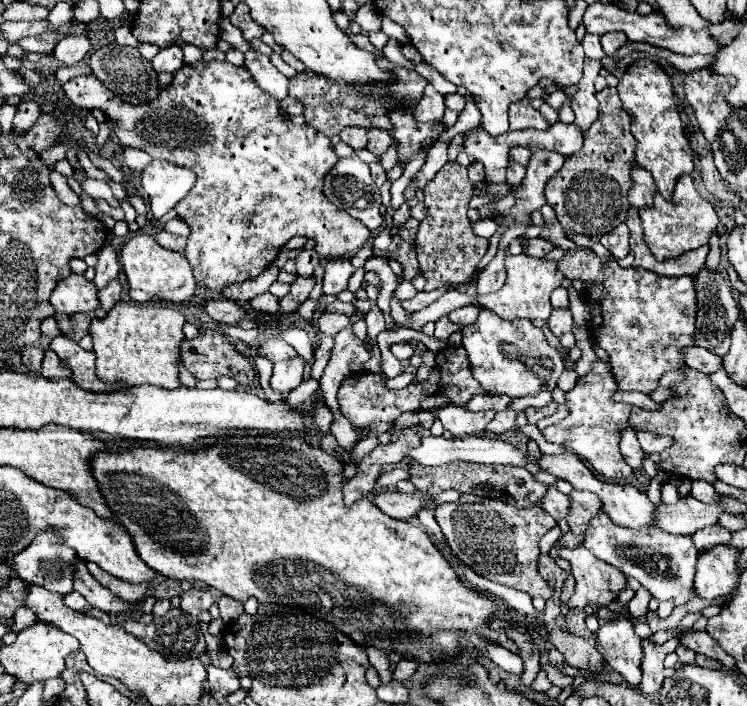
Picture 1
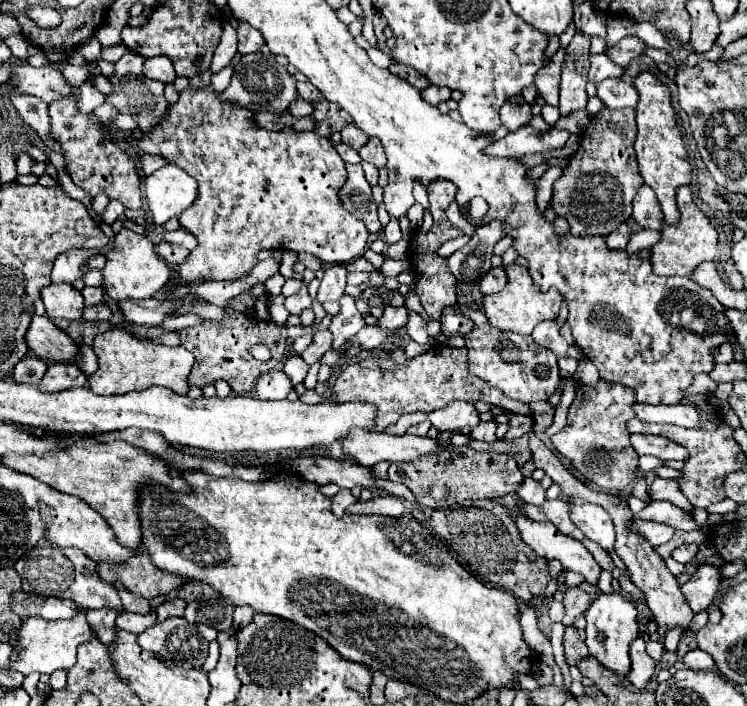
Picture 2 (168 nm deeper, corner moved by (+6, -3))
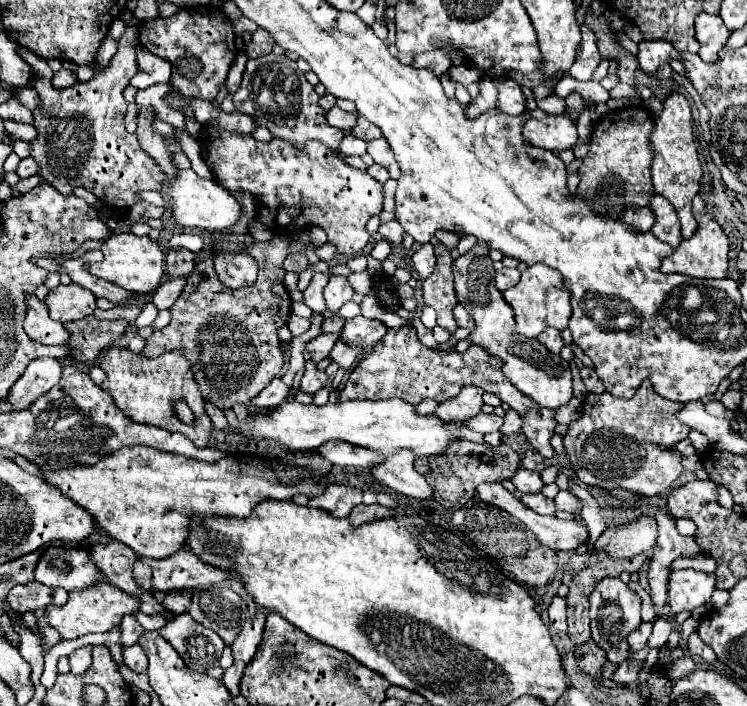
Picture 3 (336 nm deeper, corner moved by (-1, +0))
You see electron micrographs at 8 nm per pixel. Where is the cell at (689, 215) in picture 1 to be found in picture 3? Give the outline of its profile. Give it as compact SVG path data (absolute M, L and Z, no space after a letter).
M699 196L693 198L693 214L699 222L695 234L689 240L681 240L681 244L673 250L671 256L663 258L661 272L665 274L685 274L691 278L727 278L727 252L729 252L729 240L721 226L713 220L713 216L707 212L703 200Z

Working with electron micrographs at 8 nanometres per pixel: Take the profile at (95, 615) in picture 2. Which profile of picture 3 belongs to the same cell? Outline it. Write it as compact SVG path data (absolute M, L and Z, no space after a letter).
M121 644L121 650L123 650L123 664L127 664L133 672L147 670L147 656L139 644L131 644L131 646Z

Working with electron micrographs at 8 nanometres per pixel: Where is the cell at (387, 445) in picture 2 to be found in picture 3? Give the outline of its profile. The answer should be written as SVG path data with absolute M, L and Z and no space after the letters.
M331 440L317 448L331 464L337 466L359 466L359 468L371 468L373 464L373 450L353 446L341 440Z

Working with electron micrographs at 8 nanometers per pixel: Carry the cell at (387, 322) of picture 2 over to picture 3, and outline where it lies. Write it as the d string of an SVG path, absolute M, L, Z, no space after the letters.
M363 316L347 320L343 332L339 334L343 342L353 342L361 346L373 346L387 334L387 326L381 320L369 320Z

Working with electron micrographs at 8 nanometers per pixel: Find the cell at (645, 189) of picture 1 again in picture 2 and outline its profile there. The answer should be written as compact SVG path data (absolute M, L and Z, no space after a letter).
M642 185L642 189L636 193L632 217L644 229L652 229L652 231L660 231L662 229L664 213L660 209L660 203L658 203L654 191L648 185Z

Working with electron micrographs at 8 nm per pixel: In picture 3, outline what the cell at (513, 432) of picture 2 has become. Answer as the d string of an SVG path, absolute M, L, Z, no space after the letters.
M510 409L505 414L504 423L503 426L501 426L500 431L503 432L505 436L509 436L511 434L515 434L515 432L519 432L519 430L521 430L521 426L523 426L521 416L515 412L515 410Z

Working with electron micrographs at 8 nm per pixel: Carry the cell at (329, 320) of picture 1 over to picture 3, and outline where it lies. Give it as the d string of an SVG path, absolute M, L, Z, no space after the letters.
M319 334L311 342L307 342L305 348L307 348L313 362L321 362L323 358L329 356L329 352L337 340L339 340L339 336L335 336L335 334Z

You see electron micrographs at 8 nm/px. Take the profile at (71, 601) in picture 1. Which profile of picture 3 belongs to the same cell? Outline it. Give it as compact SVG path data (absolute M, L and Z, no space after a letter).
M29 582L23 586L11 588L7 600L9 600L9 606L23 616L29 610L39 610L53 604L63 606L67 600L67 592L61 588L47 588L39 582Z

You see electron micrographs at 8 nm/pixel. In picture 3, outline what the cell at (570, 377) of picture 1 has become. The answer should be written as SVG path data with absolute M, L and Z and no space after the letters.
M571 398L567 404L563 404L563 406L559 406L555 410L555 420L559 424L569 424L569 422L579 418L579 412L581 412L581 400L579 398Z

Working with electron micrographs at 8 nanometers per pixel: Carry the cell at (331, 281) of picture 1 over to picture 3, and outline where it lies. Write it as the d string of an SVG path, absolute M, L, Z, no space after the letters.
M331 276L329 284L325 286L325 300L329 310L339 310L345 302L353 296L353 288L345 276Z

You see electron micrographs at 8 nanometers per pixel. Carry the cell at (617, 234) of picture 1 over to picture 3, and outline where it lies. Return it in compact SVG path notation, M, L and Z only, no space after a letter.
M645 206L645 208L627 208L627 212L623 216L623 222L629 228L637 230L637 232L647 232L653 226L653 212L649 210L649 206Z

